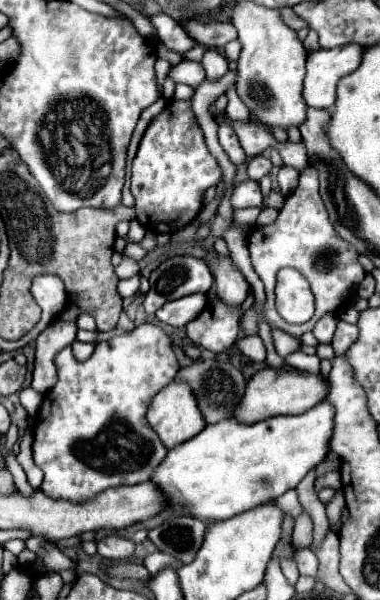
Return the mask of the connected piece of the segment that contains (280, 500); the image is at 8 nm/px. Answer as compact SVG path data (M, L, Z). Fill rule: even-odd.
M289 489L285 495L277 497L275 503L277 503L285 513L289 513L291 517L297 517L297 515L303 511L303 507L301 507L301 503L299 503L299 499L297 499L297 491L295 491L295 489Z

